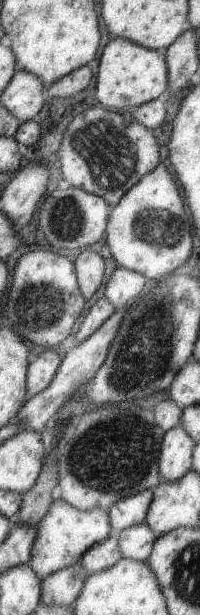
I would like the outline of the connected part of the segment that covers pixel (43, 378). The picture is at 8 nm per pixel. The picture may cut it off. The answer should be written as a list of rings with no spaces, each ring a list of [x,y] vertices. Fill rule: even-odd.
[[[46,349],[27,365],[25,390],[28,398],[47,386],[60,362],[61,359],[56,352]]]

